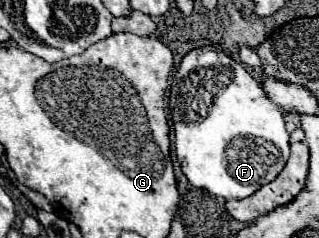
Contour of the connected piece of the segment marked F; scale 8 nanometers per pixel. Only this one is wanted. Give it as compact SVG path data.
M212 47L190 51L172 79L170 109L176 133L176 159L182 173L196 189L204 189L222 199L246 199L262 185L274 181L290 155L290 137L284 127L284 115L270 105L262 85L236 61Z

